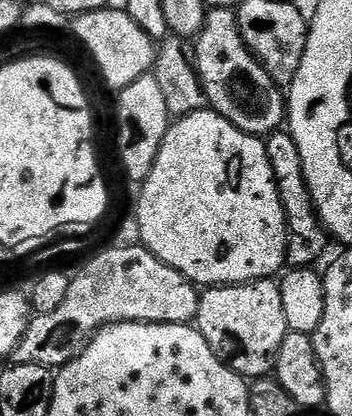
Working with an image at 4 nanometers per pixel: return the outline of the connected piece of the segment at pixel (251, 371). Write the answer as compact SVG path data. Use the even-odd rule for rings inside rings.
M274 278L254 279L252 283L206 288L199 297L194 326L209 341L213 353L226 356L232 369L244 379L270 376L277 353L281 353L281 341L288 333L278 282Z

